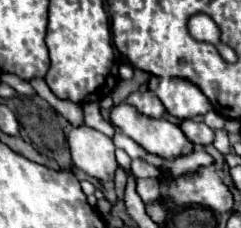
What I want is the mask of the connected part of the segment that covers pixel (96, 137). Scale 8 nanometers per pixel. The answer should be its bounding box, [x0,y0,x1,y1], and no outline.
[68,123,118,181]

